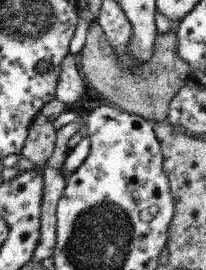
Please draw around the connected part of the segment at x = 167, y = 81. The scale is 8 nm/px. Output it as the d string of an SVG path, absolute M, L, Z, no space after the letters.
M95 19L87 27L83 47L77 55L77 66L86 86L91 87L108 101L111 107L138 115L143 119L158 122L167 117L169 101L175 97L177 90L190 77L190 67L177 55L177 39L175 21L167 33L156 33L155 50L151 59L141 66L123 67L117 61L111 45Z

